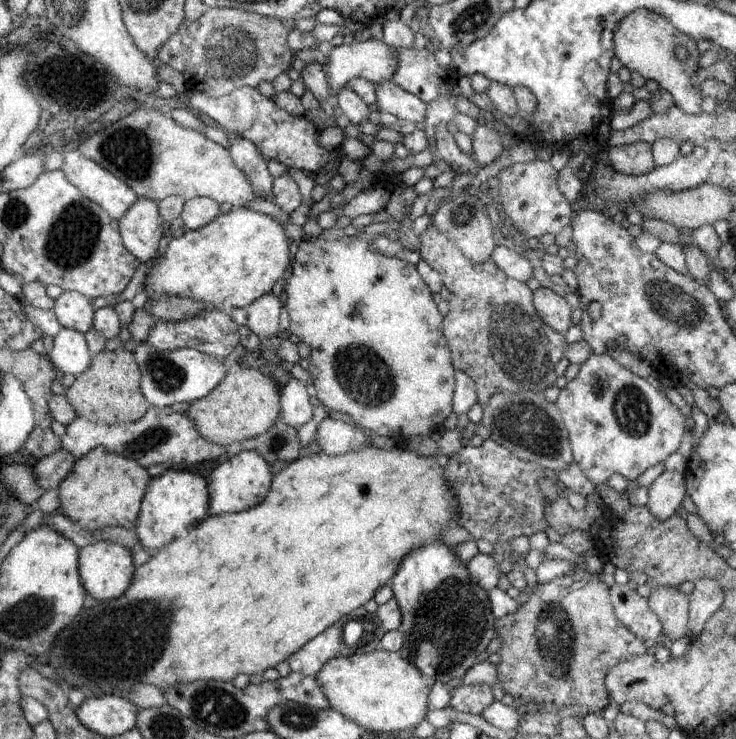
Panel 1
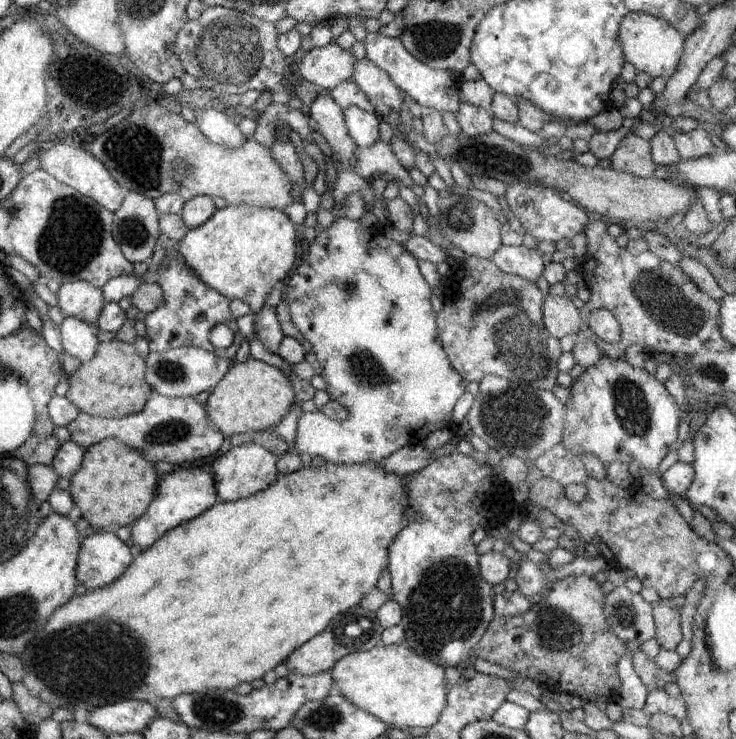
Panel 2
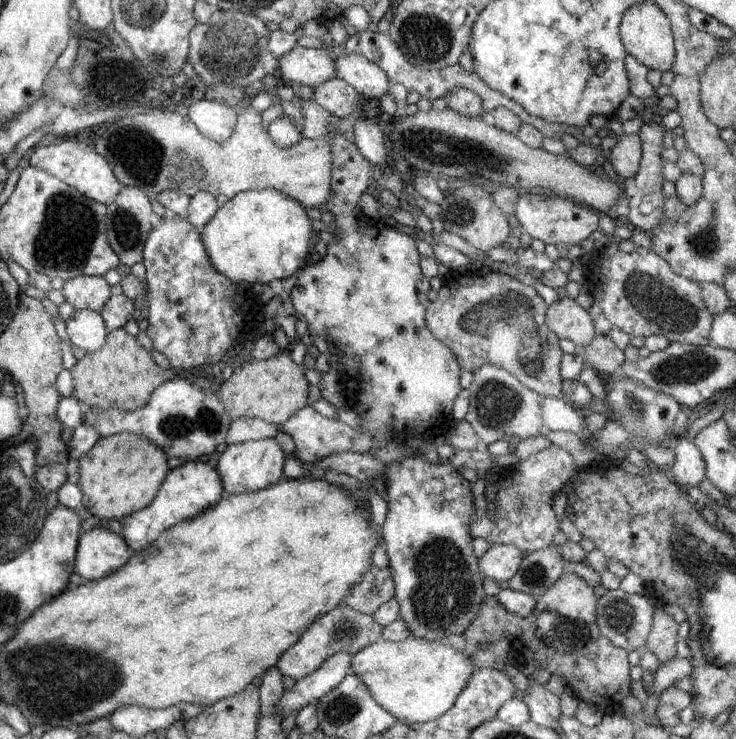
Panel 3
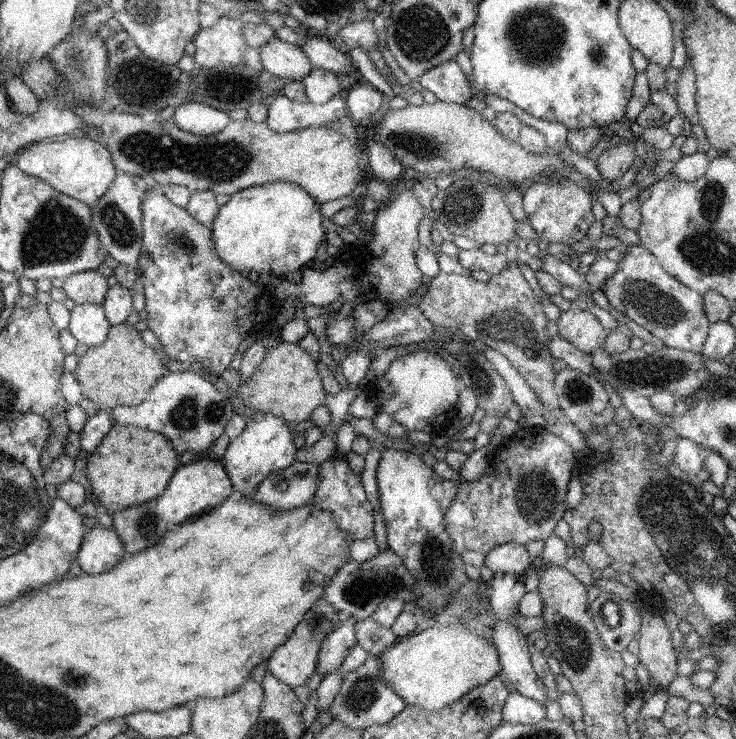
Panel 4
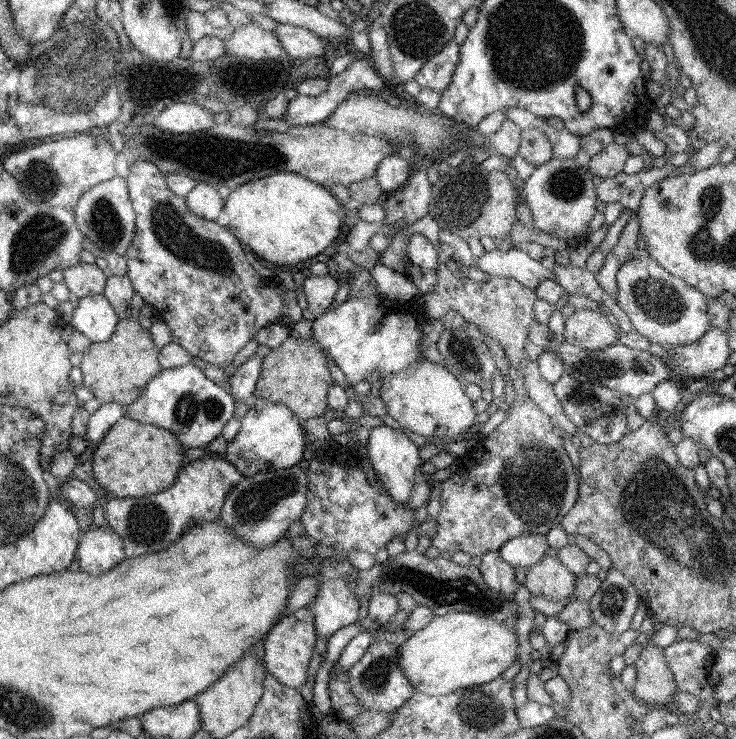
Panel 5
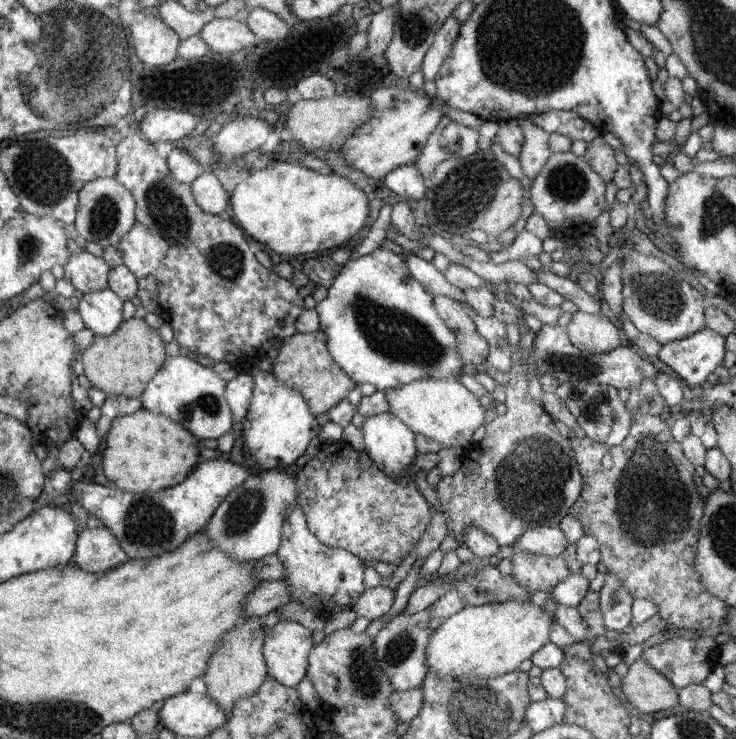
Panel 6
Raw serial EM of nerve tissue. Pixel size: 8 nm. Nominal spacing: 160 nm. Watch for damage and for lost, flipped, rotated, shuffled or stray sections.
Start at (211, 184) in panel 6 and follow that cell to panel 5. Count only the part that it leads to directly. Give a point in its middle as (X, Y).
(204, 201)

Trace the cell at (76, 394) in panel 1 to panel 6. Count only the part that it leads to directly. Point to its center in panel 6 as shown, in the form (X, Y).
(122, 365)

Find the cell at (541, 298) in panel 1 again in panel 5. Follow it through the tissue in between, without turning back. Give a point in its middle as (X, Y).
(590, 330)

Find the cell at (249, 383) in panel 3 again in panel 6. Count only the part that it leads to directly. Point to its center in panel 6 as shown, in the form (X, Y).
(303, 361)

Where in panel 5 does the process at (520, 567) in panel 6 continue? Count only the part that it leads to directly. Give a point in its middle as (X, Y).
(550, 579)

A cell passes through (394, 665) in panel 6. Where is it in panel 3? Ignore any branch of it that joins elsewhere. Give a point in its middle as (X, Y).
(351, 712)

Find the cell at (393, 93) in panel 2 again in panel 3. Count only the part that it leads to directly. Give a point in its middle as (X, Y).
(357, 70)

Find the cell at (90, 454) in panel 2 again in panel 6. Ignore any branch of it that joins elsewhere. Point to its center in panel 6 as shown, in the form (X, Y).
(145, 452)

